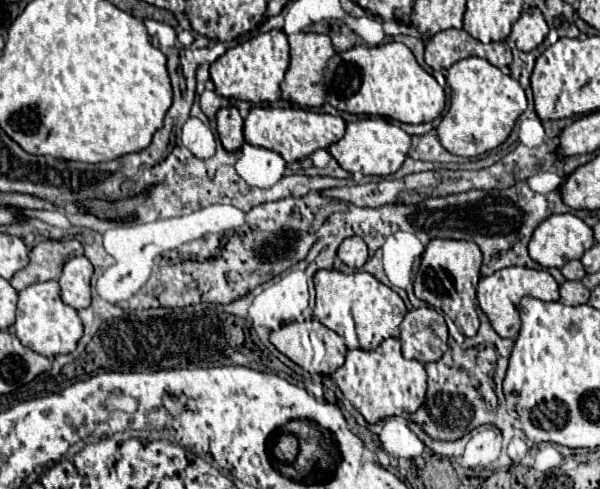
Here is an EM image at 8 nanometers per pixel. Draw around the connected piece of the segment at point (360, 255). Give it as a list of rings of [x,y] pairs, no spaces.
[[[359,236],[345,238],[337,250],[337,256],[351,268],[363,268],[365,262],[369,260],[367,244],[363,244],[363,240],[359,240]]]

